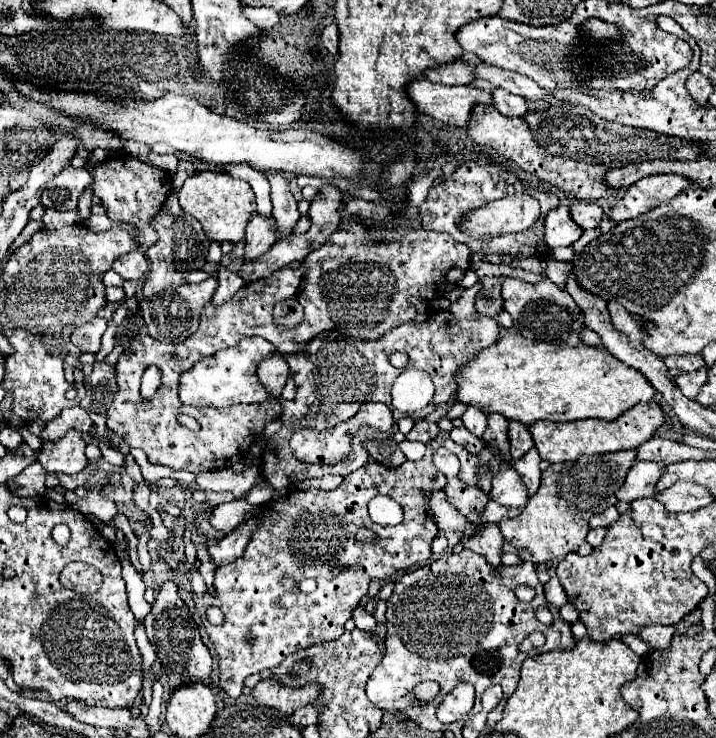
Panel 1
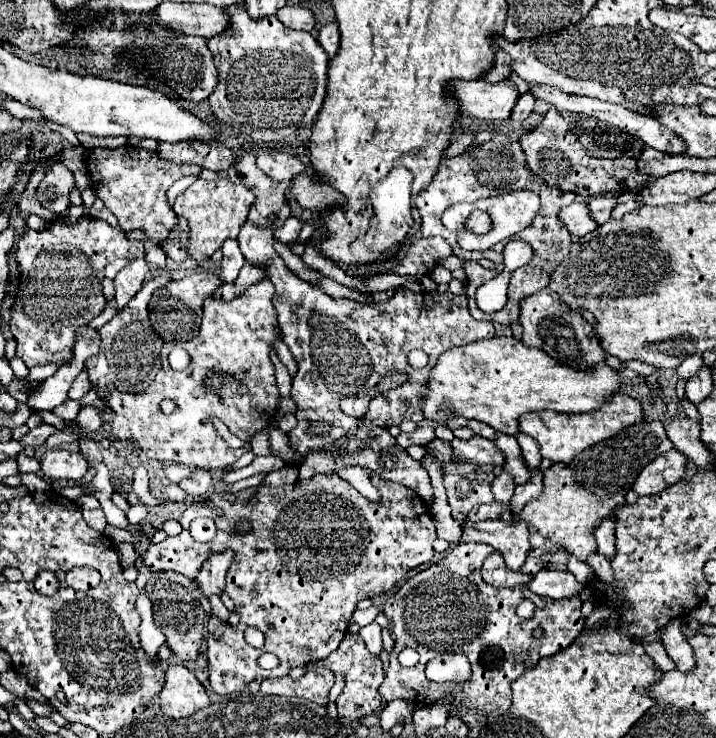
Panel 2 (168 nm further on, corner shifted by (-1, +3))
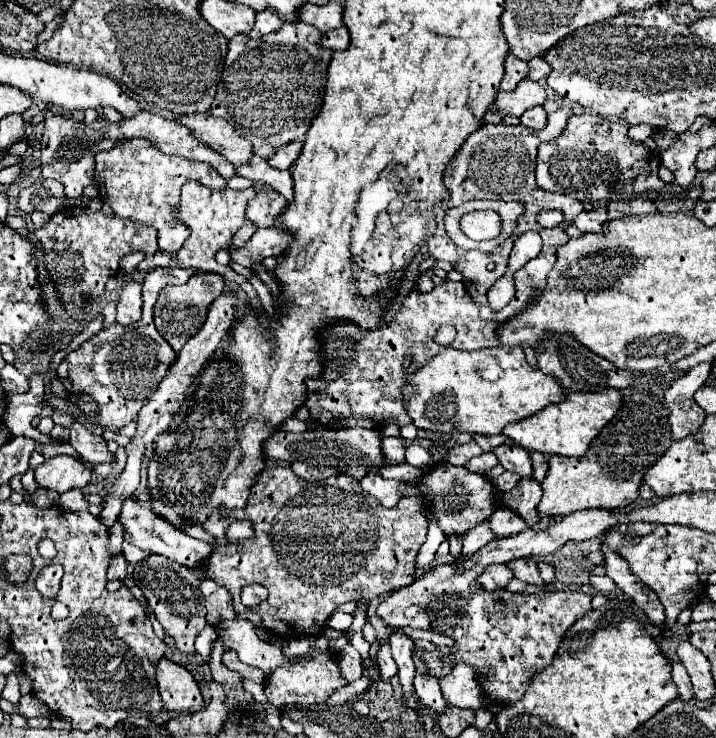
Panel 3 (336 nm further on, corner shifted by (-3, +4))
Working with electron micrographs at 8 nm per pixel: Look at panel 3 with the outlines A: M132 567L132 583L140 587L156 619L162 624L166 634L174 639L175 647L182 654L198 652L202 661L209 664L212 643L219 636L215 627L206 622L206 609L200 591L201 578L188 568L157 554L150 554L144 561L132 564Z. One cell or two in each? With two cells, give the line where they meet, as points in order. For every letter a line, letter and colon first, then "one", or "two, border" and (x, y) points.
A: two, border (206, 624), (194, 639), (196, 652)

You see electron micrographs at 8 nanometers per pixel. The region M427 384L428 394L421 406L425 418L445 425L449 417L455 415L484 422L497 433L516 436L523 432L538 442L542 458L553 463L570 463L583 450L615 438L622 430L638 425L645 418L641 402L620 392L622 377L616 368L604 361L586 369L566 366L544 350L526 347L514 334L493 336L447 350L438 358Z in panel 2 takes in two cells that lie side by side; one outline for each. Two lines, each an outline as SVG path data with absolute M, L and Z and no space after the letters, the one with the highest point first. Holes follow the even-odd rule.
M493 336L441 354L430 373L428 394L421 409L429 420L445 425L450 416L475 419L492 426L497 433L519 434L519 419L530 412L557 414L595 412L609 403L622 387L616 368L603 362L576 369L555 360L544 350L528 348L518 336Z
M616 393L609 403L595 412L582 414L557 414L554 412L530 412L519 419L519 430L538 442L543 459L553 463L570 463L577 454L595 444L615 438L629 426L638 425L645 418L643 406L639 400L624 393Z

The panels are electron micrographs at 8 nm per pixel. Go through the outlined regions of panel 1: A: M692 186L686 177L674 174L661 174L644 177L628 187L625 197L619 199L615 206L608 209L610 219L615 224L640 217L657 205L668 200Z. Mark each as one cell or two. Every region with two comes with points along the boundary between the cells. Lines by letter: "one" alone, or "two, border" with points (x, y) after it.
A: one

